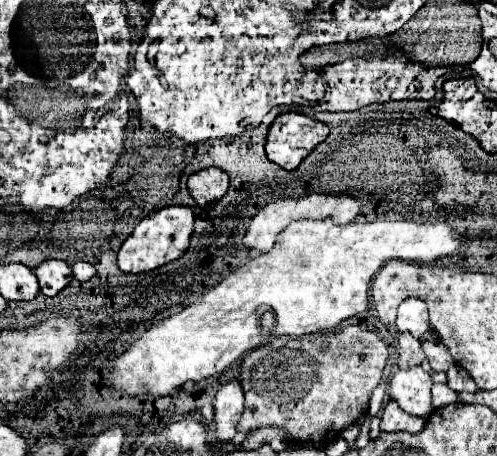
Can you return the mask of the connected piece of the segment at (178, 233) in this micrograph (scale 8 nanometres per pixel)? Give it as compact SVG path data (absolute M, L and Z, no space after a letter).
M165 206L149 216L145 216L133 230L133 234L123 242L117 264L123 272L149 272L179 256L189 246L189 236L193 232L193 210L189 206Z

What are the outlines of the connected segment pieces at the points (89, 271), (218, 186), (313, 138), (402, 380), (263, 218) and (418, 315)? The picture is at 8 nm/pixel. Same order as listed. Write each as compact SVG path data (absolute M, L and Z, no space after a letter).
M75 262L73 264L73 276L79 282L87 282L91 276L95 276L95 268L89 262Z
M203 168L189 176L187 188L197 206L205 208L211 202L217 202L229 188L229 176L221 168Z
M285 112L273 120L265 150L269 150L269 160L273 164L279 164L285 170L295 170L301 160L327 138L327 134L327 124L305 114Z
M413 366L409 370L399 370L389 382L389 396L397 400L405 412L425 418L433 412L431 404L431 376L421 368Z
M309 194L305 198L285 198L285 200L275 200L273 204L267 204L263 208L265 212L261 214L255 214L251 218L251 224L247 228L247 234L243 238L245 246L249 248L257 248L261 252L267 252L273 248L275 244L275 238L279 232L283 232L285 226L289 226L293 220L301 220L301 218L327 218L327 216L333 216L335 222L343 224L343 222L351 222L355 220L355 216L359 216L363 212L363 202L357 200L355 196L351 194Z
M409 298L403 300L397 312L395 326L401 332L411 332L413 336L421 338L425 332L431 330L429 326L429 314L427 314L427 304L421 302L419 298Z

